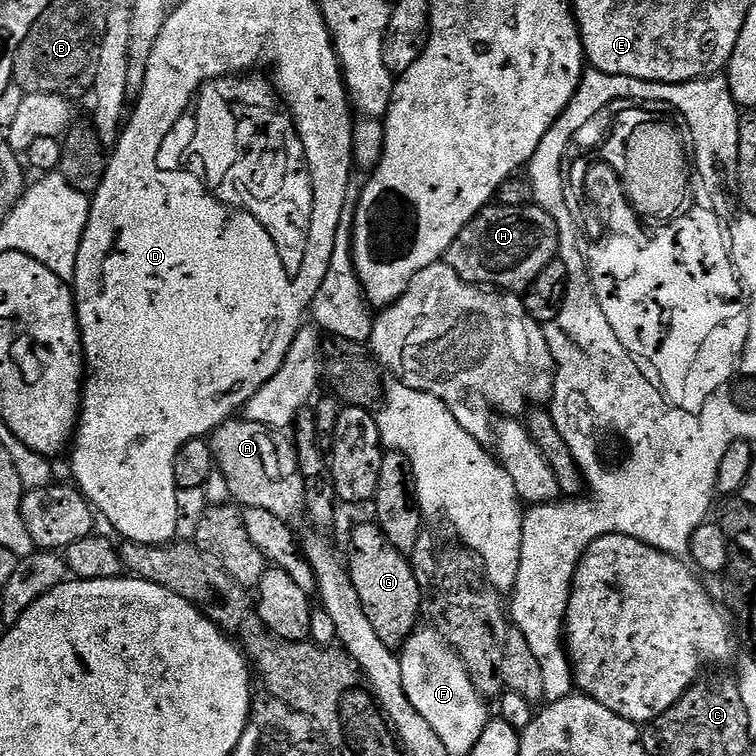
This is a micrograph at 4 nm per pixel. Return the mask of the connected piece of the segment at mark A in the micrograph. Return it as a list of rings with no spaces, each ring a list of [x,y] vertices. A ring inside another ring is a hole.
[[[233,418],[216,427],[210,443],[216,468],[225,476],[231,499],[237,505],[266,510],[266,514],[276,517],[277,521],[292,522],[305,511],[304,483],[298,470],[295,443],[280,436],[283,435],[279,431],[265,424]]]

